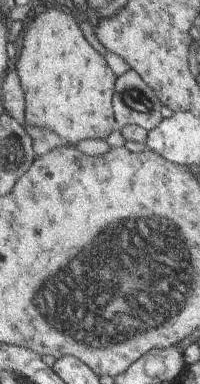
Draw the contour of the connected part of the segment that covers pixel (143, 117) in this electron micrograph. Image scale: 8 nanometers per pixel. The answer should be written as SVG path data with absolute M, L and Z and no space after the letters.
M129 69L118 77L114 97L118 127L138 125L151 131L164 120L161 109L162 101L137 71Z

